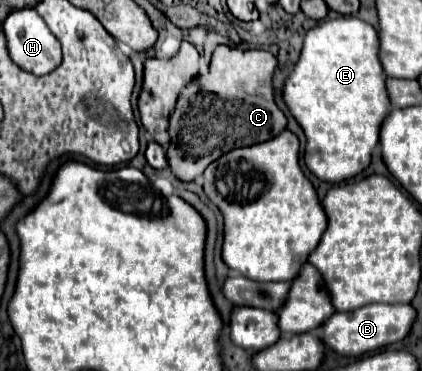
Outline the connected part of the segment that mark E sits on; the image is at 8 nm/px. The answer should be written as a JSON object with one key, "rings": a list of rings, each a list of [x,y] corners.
{"rings":[[[341,16],[337,20],[321,22],[307,32],[301,58],[285,82],[283,98],[291,114],[305,130],[305,162],[317,178],[325,182],[343,182],[369,168],[373,150],[379,146],[381,124],[387,118],[391,106],[385,78],[387,76],[379,60],[379,32],[375,26],[355,16]]]}

